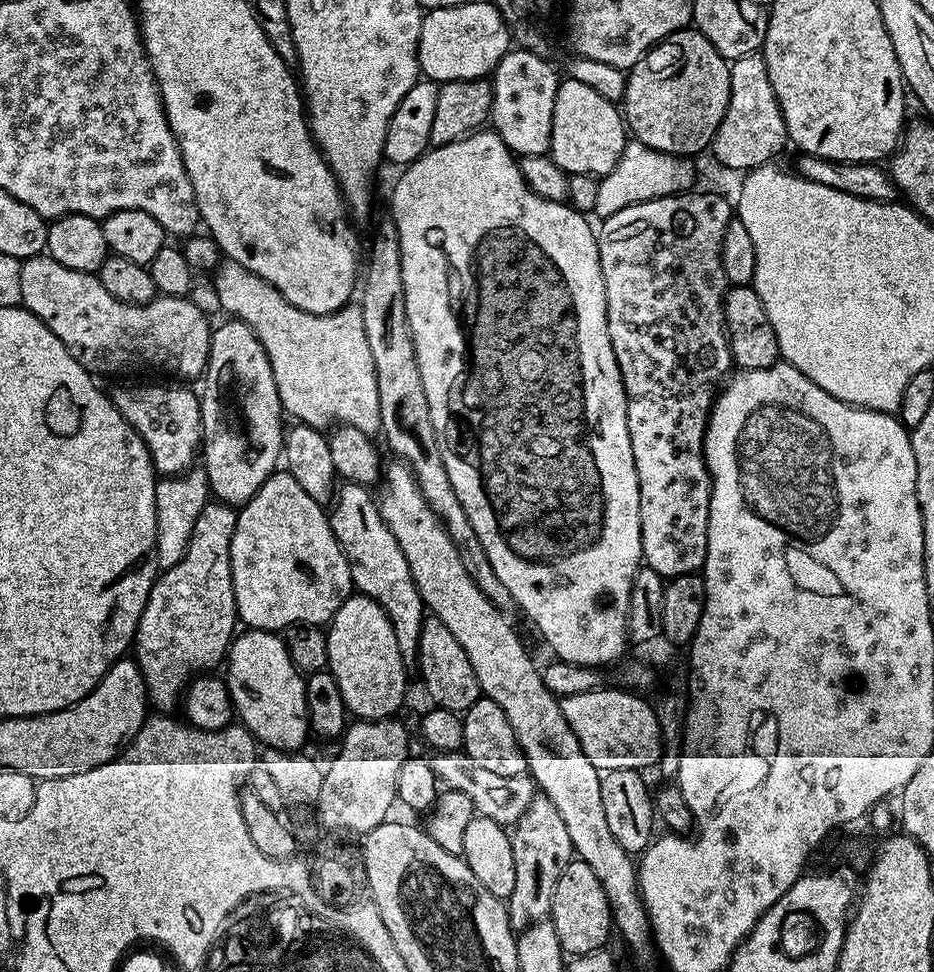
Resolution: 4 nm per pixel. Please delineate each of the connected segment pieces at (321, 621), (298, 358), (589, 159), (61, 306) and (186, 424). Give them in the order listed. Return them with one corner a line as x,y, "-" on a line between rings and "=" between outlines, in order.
287,470
273,472
270,479
262,482
258,494
254,494
254,498
250,498
250,502
246,502
244,507
237,511
234,538
230,542
230,570
232,571
237,617
243,623
245,620
248,623
245,625
249,629
261,628
264,632
279,633
281,630
287,630
297,624
327,625
331,621
333,614
338,610
338,606
342,606
342,602
346,602
346,598
353,595
354,592
350,566
348,560
344,557
343,550
340,549
340,544
336,540
336,535
332,529
332,521
325,505
314,502
314,498
310,498
310,494
306,494
306,490
302,490
302,486
298,486
298,482
294,482
294,478
=
229,260
215,271
212,281
220,298
222,312
250,326
262,342
263,349
270,358
280,407
289,417
292,415
295,421
321,430
333,424
346,424
371,436
380,432
377,376
359,305
345,305
330,315
314,315
308,311
298,310
286,302
281,292
264,279
=
561,79
560,89
554,98
550,149
552,161
562,171
573,176
604,178
616,169
625,143
626,121
621,109
606,98
602,98
602,94
590,90
590,86
583,82
=
47,254
31,256
29,260
23,261
21,298
23,307
35,314
51,335
60,339
61,344
87,372
120,372
127,364
141,360
160,372
169,372
172,375
169,377
192,382
188,380
194,379
195,376
196,379
203,377
208,367
212,341
212,328
210,323
208,324
210,320
189,298
160,294
148,304
123,304
106,291
99,275
70,270
=
168,382
172,384
140,384
137,388
120,388
116,393
111,393
110,399
112,405
116,407
117,410
122,414
122,418
126,418
126,422
133,428
138,435
142,438
142,442
146,446
146,450
150,454
150,458
152,459
152,467
156,469
157,473
161,477
167,478
169,476
179,476
188,471
189,468
193,467
197,463
198,453
202,448
202,429
200,426
200,397
194,391
191,392
191,387
185,386
180,382

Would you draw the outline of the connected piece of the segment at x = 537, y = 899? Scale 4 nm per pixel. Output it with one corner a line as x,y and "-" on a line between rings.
537,794
526,806
526,814
518,818
518,822
511,829
512,853
514,854
514,894
510,894
506,901
508,921
512,931
519,934
539,920
549,919
552,910
552,895
554,886
558,886
558,878
562,878
562,870
574,859
570,833
566,830
566,822
562,822
562,814
558,814
558,806
548,796

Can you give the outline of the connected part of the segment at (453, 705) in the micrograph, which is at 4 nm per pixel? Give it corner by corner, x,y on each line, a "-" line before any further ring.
425,615
420,639
420,655
418,657
418,673
424,679
424,688
432,699
433,705
449,708
461,714
467,712
482,693
478,686
478,678
474,674
474,666
470,666
470,658
466,658
466,650
458,646
458,638
446,630
446,626
437,616

